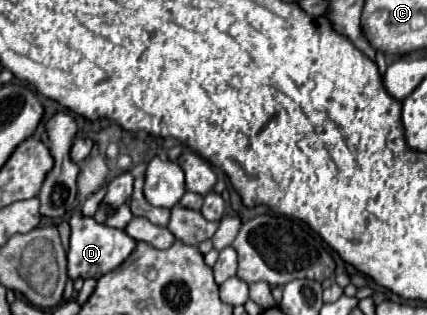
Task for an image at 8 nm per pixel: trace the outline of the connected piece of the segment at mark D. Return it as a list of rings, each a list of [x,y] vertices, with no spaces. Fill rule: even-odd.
[[[81,210],[71,214],[69,226],[71,226],[71,238],[69,238],[69,252],[67,252],[67,276],[71,280],[101,278],[103,274],[119,268],[135,248],[135,240],[127,236],[123,230],[99,224],[91,216],[85,216]]]

